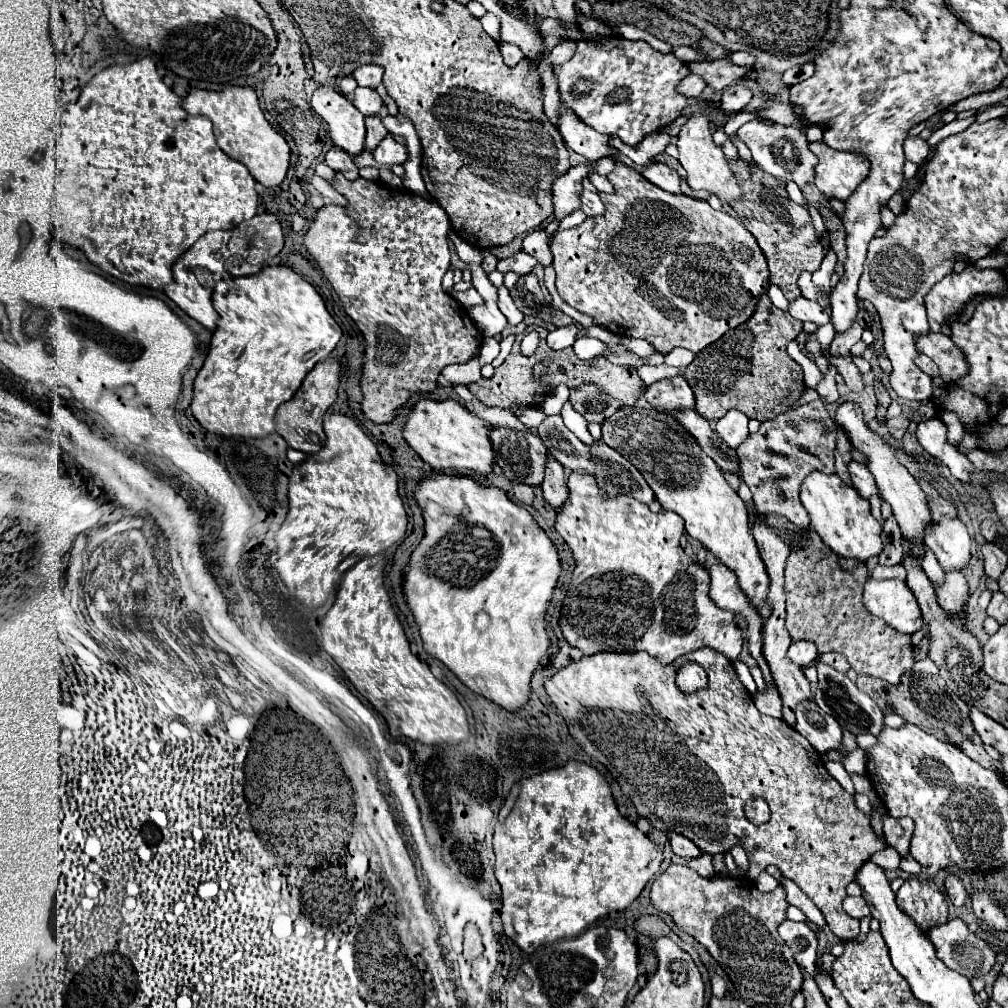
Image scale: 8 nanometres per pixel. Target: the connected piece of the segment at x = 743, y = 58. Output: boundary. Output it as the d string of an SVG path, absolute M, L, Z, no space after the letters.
M730 52L726 58L736 66L748 66L748 68L754 66L754 62L756 62L756 58L750 52Z

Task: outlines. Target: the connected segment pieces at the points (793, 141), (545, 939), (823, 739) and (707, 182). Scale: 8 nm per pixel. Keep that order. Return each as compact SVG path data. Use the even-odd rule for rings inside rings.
M750 120L738 130L738 138L750 148L754 162L768 174L776 176L782 182L796 182L798 186L814 184L814 168L818 164L816 156L808 150L808 140L800 128L780 126L772 122Z
M574 760L512 786L494 828L494 854L494 874L502 886L504 934L528 954L542 944L576 938L600 916L628 908L648 880L658 874L662 862L662 852L654 842L618 812L604 776L596 768Z
M804 700L796 706L796 730L820 752L828 752L840 746L842 728L826 712L818 708L814 700Z
M692 116L678 134L678 160L682 164L682 168L688 172L688 186L694 190L708 190L712 194L716 194L722 202L730 202L734 198L740 196L740 188L728 168L728 160L724 156L724 152L712 142L712 128L710 128L710 120L708 116Z

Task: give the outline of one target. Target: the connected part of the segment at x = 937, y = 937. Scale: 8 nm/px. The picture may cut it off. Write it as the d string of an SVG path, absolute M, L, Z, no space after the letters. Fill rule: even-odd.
M960 918L932 926L928 938L936 946L938 958L966 978L988 974L996 962L994 950L982 938L970 934L966 922Z

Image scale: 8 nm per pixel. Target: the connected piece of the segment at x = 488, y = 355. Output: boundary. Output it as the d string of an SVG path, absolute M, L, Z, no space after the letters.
M484 338L484 344L480 348L480 364L490 364L500 352L500 344L494 338Z

